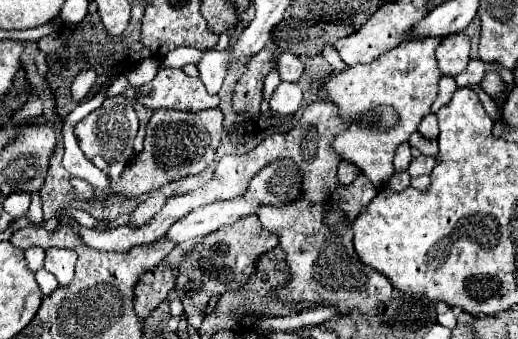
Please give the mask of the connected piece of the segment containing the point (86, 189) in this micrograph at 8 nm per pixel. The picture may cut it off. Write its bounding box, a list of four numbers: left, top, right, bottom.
[70,176,94,200]

